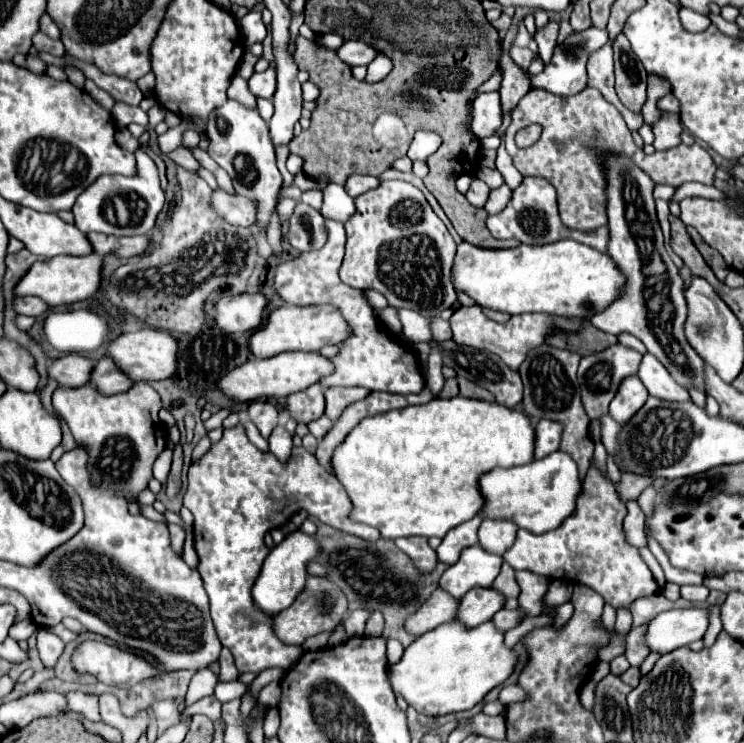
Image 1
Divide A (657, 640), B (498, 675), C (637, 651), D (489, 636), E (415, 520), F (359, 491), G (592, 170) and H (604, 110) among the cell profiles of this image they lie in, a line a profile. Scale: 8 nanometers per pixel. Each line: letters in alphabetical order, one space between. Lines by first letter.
A
B D
C
E F
G H

